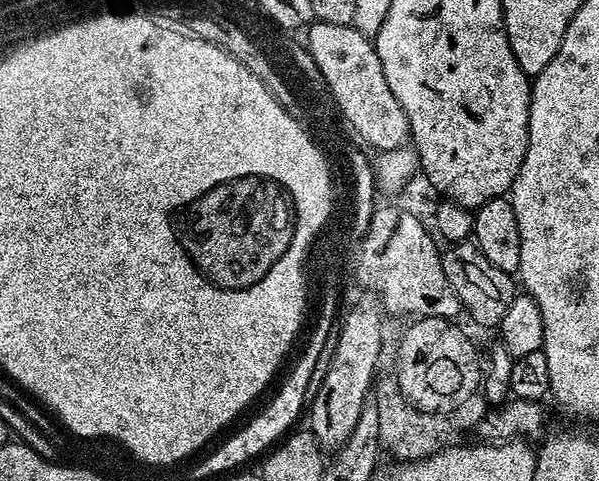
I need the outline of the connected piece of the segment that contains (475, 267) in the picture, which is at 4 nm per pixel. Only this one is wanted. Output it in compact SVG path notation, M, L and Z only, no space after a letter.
M476 243L454 244L446 249L441 252L443 274L447 274L447 282L455 290L462 309L466 313L469 311L469 316L475 323L482 324L485 328L496 329L513 301L514 277L499 270L499 266L487 262L487 258L477 249Z

